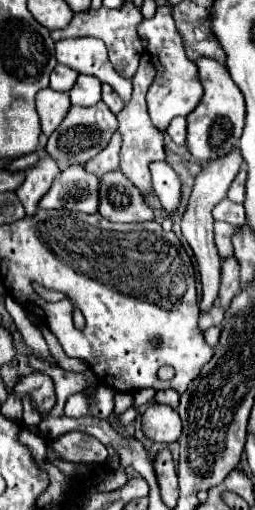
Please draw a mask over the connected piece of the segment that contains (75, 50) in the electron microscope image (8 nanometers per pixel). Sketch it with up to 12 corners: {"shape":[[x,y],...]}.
{"shape":[[97,38],[57,44],[57,62],[105,80],[131,100],[131,80],[115,72]]}

